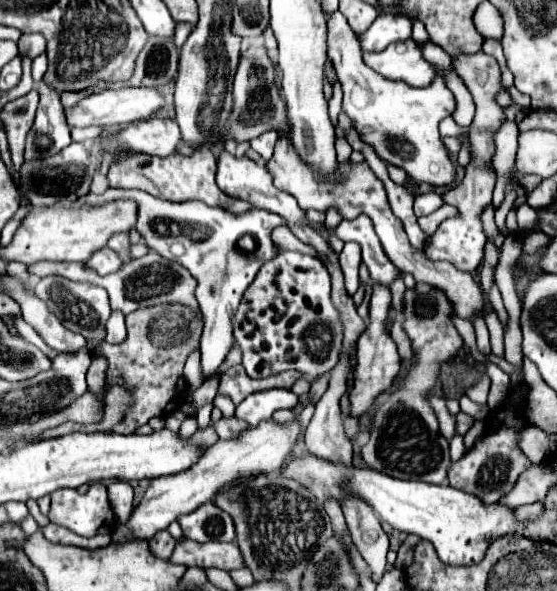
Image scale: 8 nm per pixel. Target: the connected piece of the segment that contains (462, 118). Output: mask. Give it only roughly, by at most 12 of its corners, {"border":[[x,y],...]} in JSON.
{"border":[[455,70],[447,86],[456,99],[452,118],[467,128],[475,116],[473,98]]}

